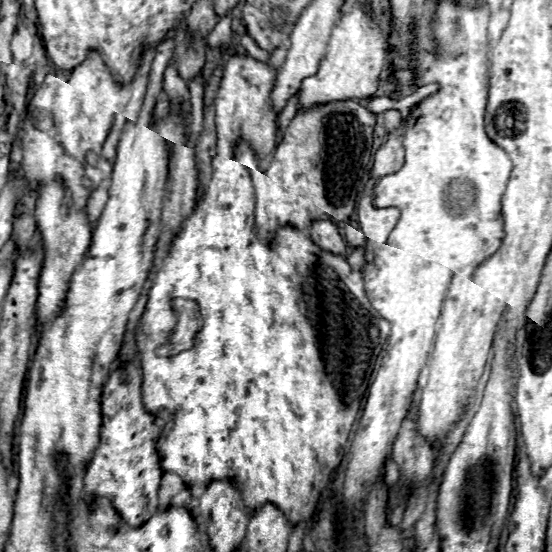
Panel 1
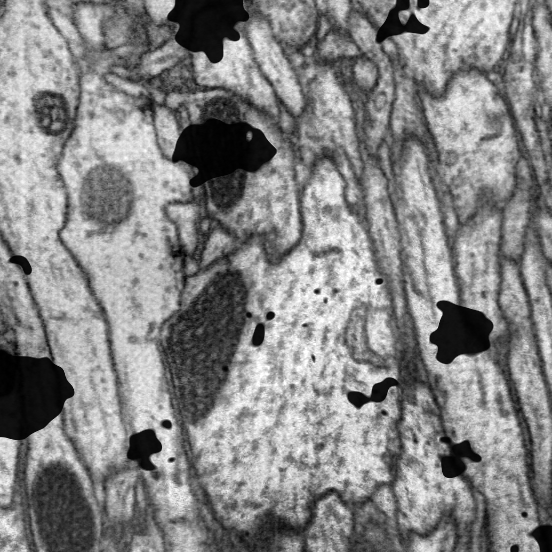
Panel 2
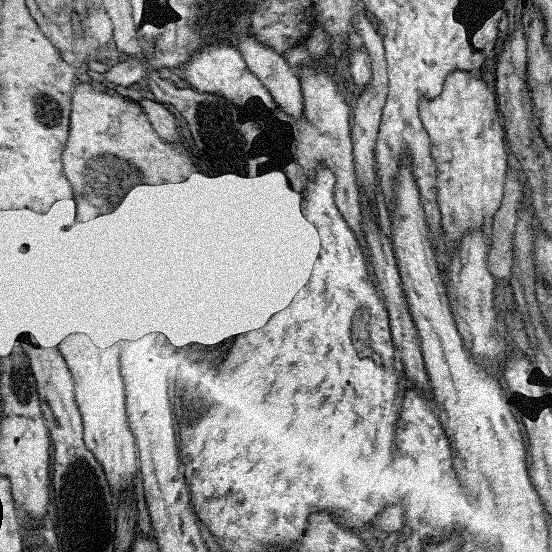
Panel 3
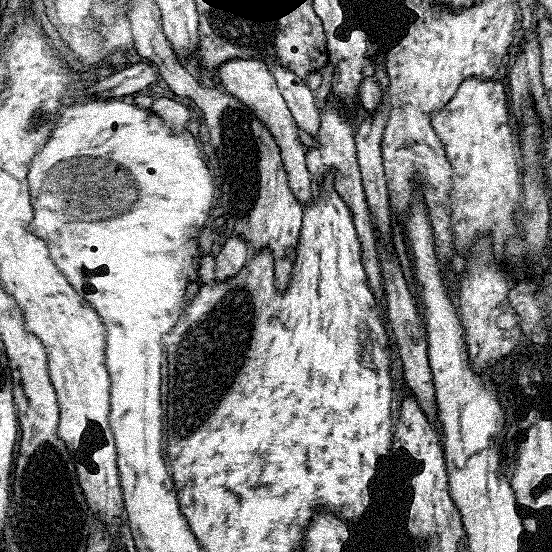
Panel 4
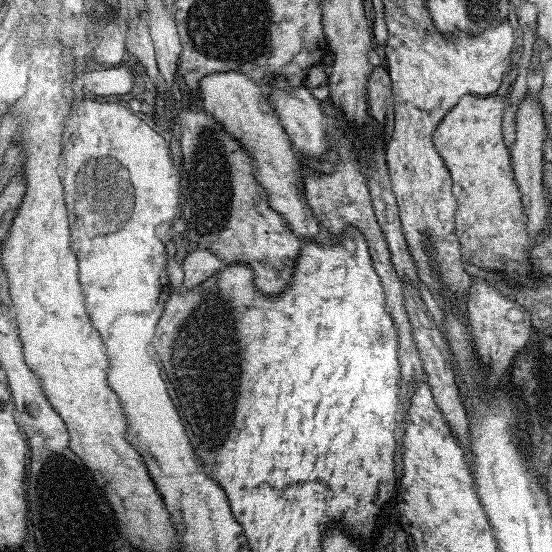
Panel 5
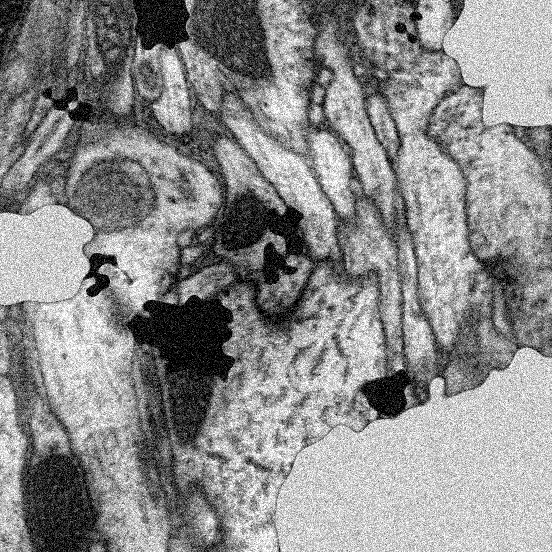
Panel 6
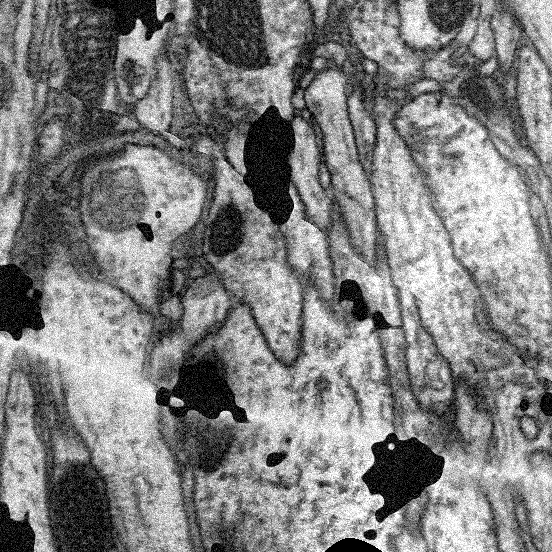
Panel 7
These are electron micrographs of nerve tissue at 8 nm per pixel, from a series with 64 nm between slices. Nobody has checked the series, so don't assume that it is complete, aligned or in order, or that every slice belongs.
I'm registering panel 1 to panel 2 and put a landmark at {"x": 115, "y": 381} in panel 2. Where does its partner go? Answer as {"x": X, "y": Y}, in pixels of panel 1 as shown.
{"x": 428, "y": 371}

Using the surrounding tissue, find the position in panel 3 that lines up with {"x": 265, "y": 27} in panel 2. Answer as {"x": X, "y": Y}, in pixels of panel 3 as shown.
{"x": 252, "y": 24}

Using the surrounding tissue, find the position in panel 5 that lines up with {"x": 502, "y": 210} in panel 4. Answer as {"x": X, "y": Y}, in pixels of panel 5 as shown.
{"x": 499, "y": 214}

